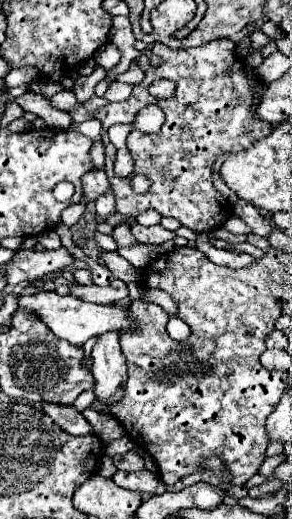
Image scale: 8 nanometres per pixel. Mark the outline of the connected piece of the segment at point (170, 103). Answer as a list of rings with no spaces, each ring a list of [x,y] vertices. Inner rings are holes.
[[[219,38],[205,46],[187,50],[171,50],[163,44],[153,44],[151,52],[163,58],[163,66],[151,68],[147,56],[141,54],[135,62],[145,74],[143,82],[133,86],[133,92],[127,100],[105,104],[93,112],[93,118],[101,122],[101,138],[105,142],[105,172],[117,200],[115,210],[123,216],[137,216],[153,208],[161,216],[171,216],[197,232],[197,248],[215,264],[223,264],[227,268],[251,266],[251,262],[255,262],[253,256],[217,250],[209,244],[211,238],[205,236],[205,232],[223,226],[233,214],[233,206],[223,198],[221,192],[215,190],[211,182],[215,160],[221,154],[249,148],[257,140],[269,136],[273,130],[273,126],[263,122],[255,112],[255,100],[261,96],[261,88],[255,88],[255,82],[247,76],[247,66],[239,56],[235,56],[235,42],[229,38]],[[157,76],[165,76],[167,80],[175,82],[177,92],[173,98],[157,100],[149,94],[147,88]],[[141,104],[157,104],[165,114],[165,122],[155,134],[131,130],[127,136],[127,150],[135,162],[133,174],[143,174],[151,180],[147,194],[133,194],[129,184],[131,180],[119,178],[113,172],[117,148],[109,142],[107,128],[113,124],[133,124]]]

